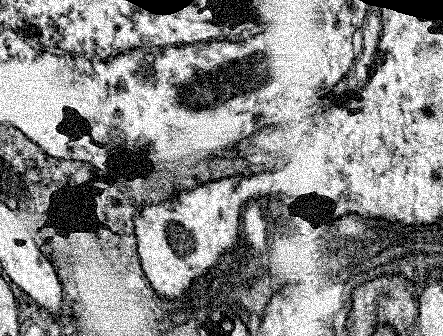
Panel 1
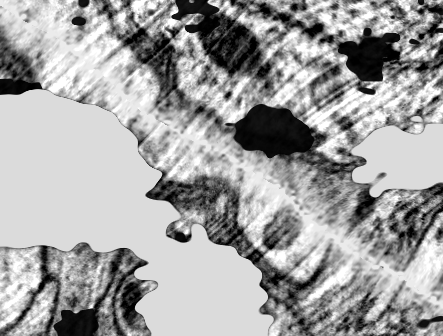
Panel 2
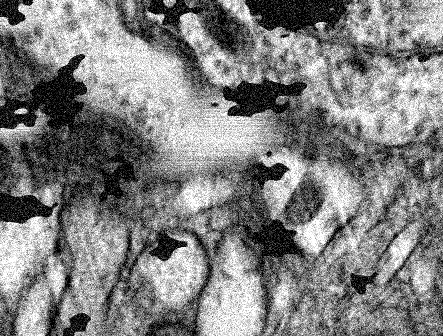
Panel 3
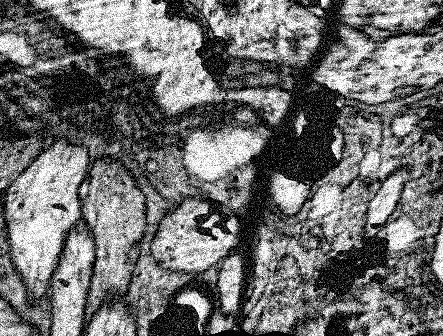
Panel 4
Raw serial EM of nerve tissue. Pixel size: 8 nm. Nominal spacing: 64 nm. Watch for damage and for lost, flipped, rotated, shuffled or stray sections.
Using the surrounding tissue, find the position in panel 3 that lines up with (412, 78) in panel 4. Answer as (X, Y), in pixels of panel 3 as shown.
(432, 107)

